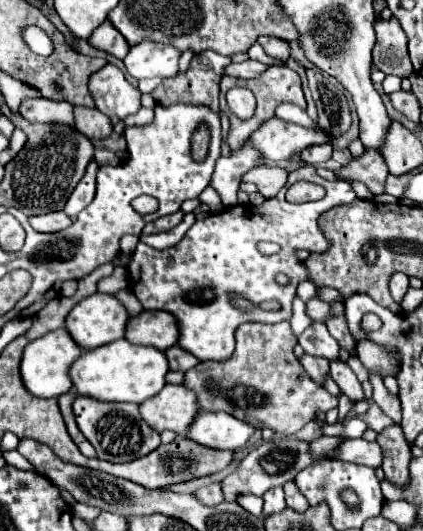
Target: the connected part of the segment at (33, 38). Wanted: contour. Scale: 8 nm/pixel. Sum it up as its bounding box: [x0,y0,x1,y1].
[23,27,53,55]

